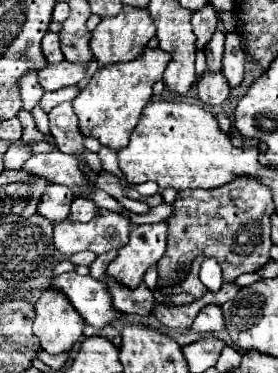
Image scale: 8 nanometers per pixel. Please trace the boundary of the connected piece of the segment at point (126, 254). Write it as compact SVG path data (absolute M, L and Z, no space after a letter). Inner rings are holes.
M166 221L136 225L130 231L130 241L118 251L118 257L108 265L106 275L134 289L142 283L146 269L162 259L164 251Z

